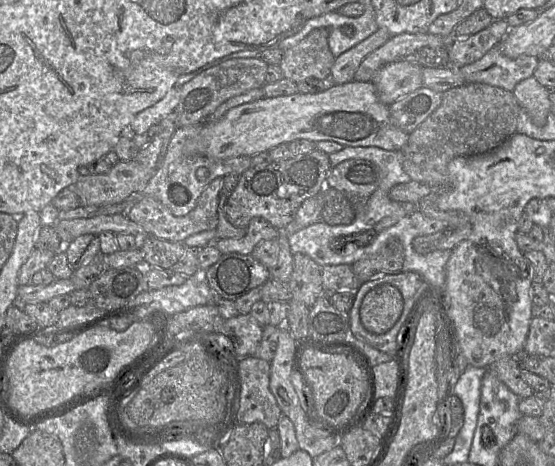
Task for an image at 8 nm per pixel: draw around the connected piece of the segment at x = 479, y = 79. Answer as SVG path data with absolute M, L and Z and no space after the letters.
M495 46L477 61L461 67L460 73L466 83L485 83L513 92L517 83L533 76L539 60L530 55L510 58Z

